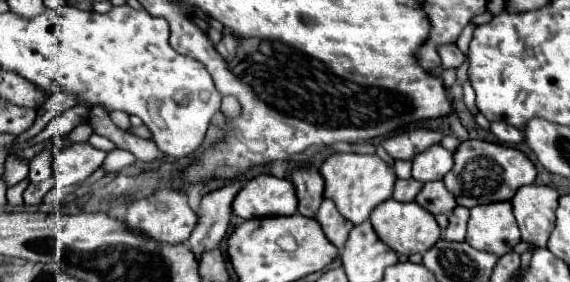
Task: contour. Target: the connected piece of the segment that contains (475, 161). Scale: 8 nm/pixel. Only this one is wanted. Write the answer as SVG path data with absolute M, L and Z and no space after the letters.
M484 140L462 142L454 152L454 168L448 172L448 176L444 176L446 188L456 196L456 202L466 208L512 200L518 188L534 184L534 180L536 180L536 168L520 150Z

